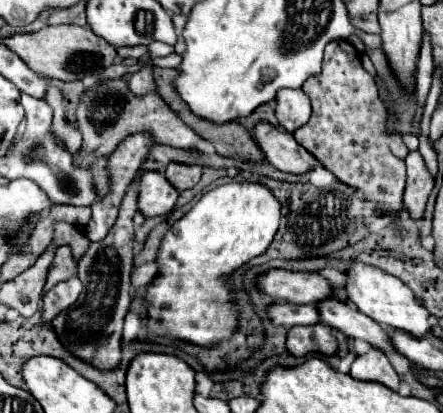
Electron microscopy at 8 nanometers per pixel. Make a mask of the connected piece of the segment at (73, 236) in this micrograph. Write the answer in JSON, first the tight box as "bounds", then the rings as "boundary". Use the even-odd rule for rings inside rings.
{"bounds":[53,223,89,259],"boundary":[[[57,223],[55,225],[55,237],[53,241],[61,247],[61,245],[71,245],[75,259],[79,259],[87,247],[89,247],[89,239],[85,235],[85,229],[77,227],[77,225],[69,225],[69,223]]]}

